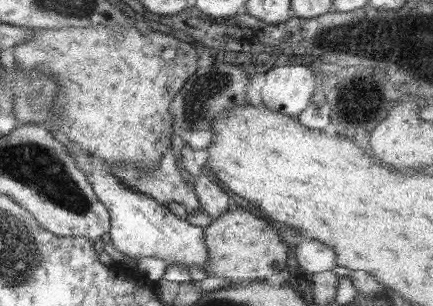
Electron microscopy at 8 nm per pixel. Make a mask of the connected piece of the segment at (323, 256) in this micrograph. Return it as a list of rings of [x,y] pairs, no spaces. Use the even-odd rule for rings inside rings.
[[[302,239],[296,243],[294,258],[301,272],[316,274],[324,272],[336,266],[334,262],[334,251],[318,239]]]

